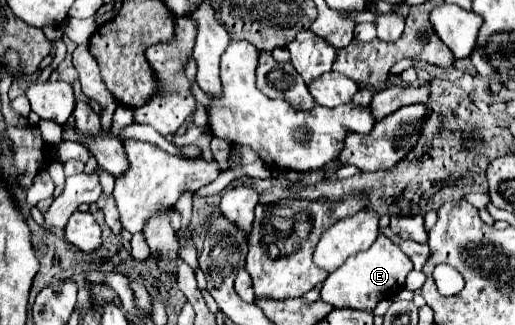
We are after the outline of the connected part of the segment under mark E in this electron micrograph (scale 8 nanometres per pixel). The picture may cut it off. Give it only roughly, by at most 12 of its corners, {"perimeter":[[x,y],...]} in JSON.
{"perimeter":[[385,235],[321,287],[339,309],[375,309],[405,287],[409,257]]}

